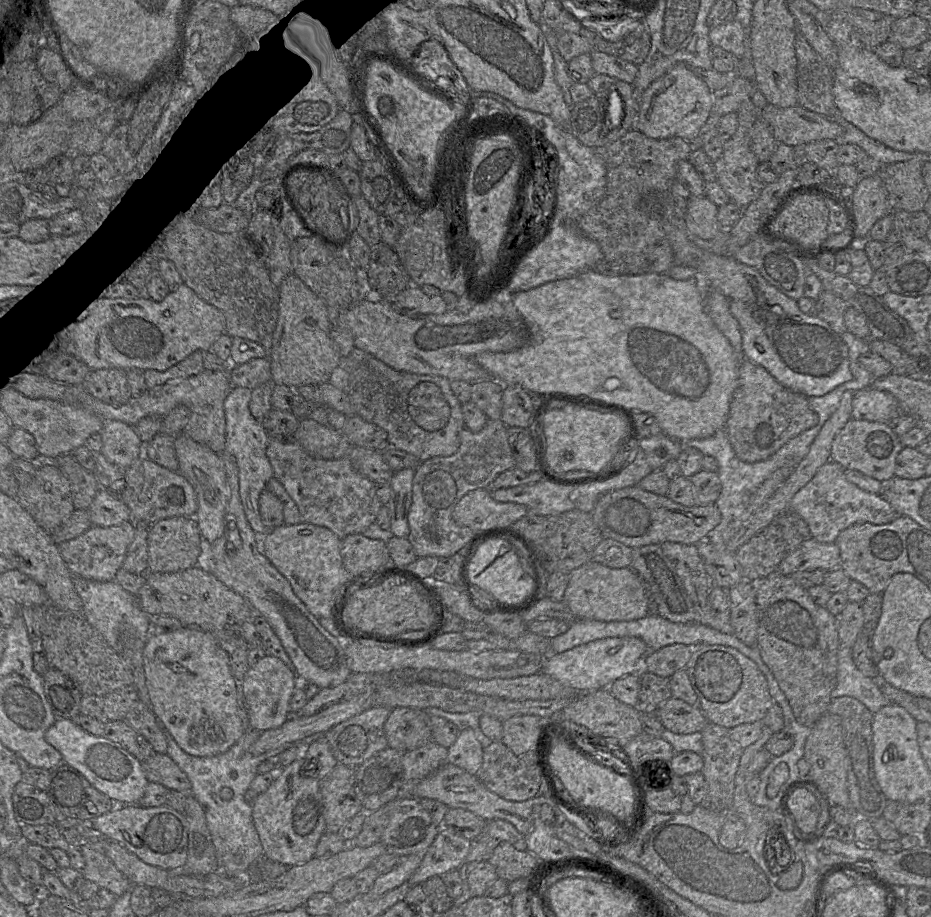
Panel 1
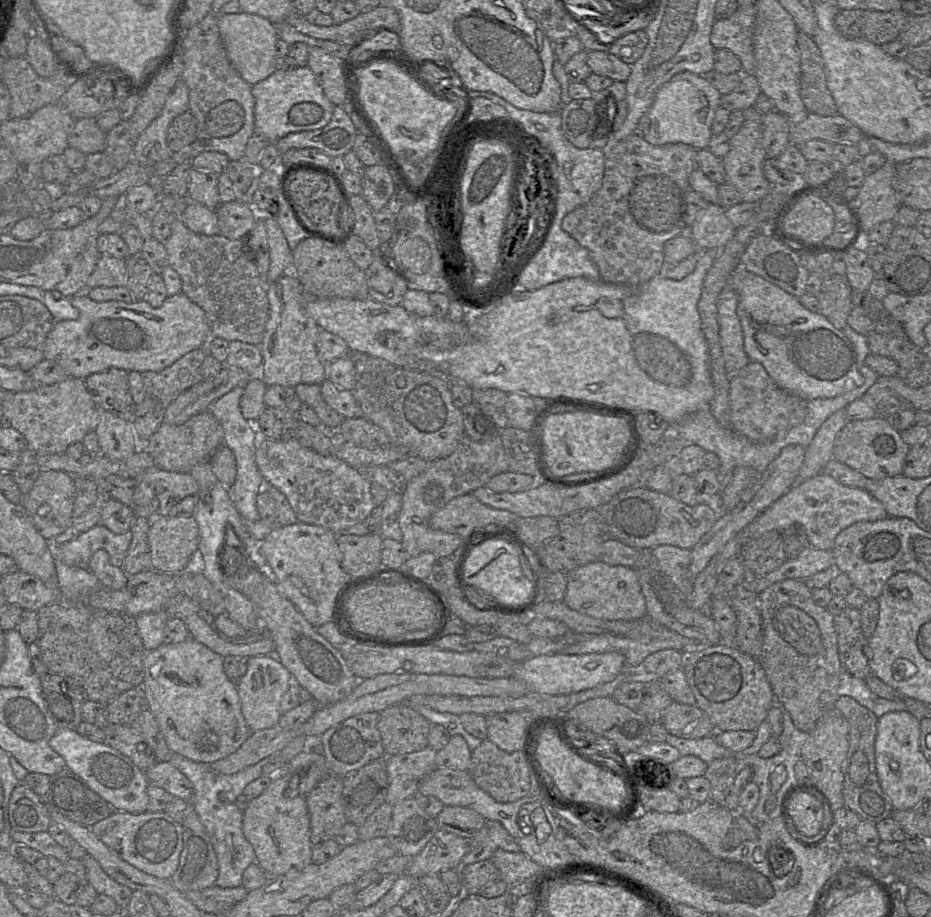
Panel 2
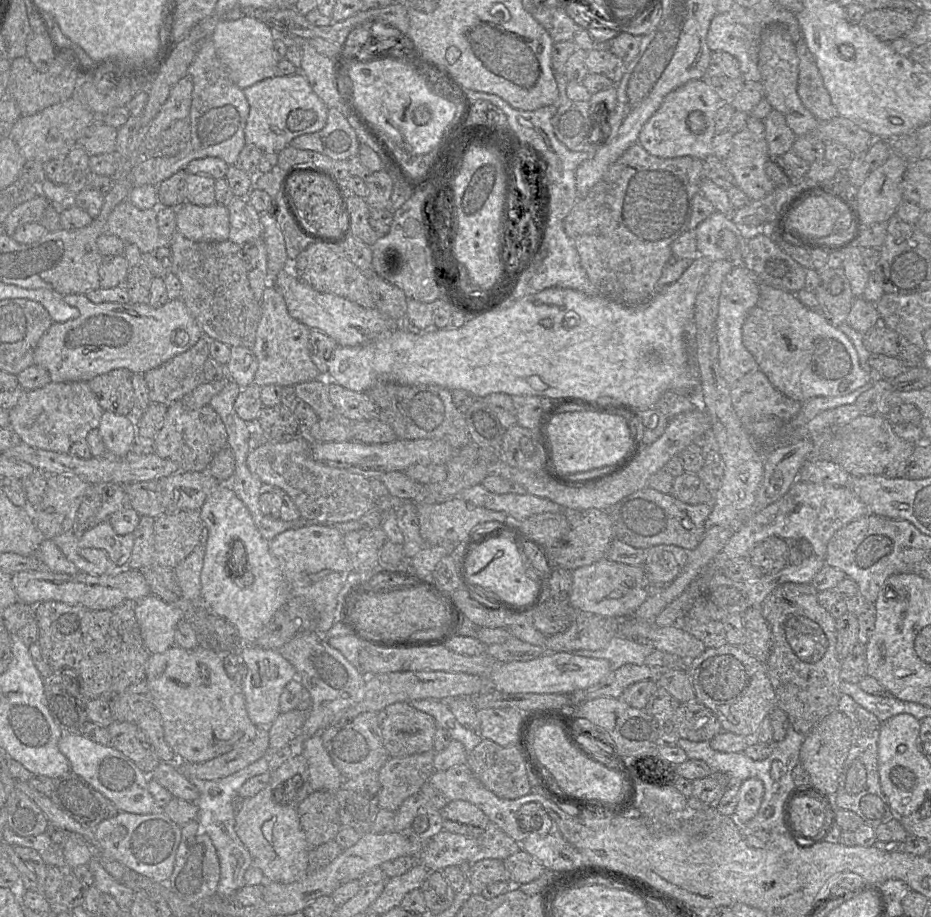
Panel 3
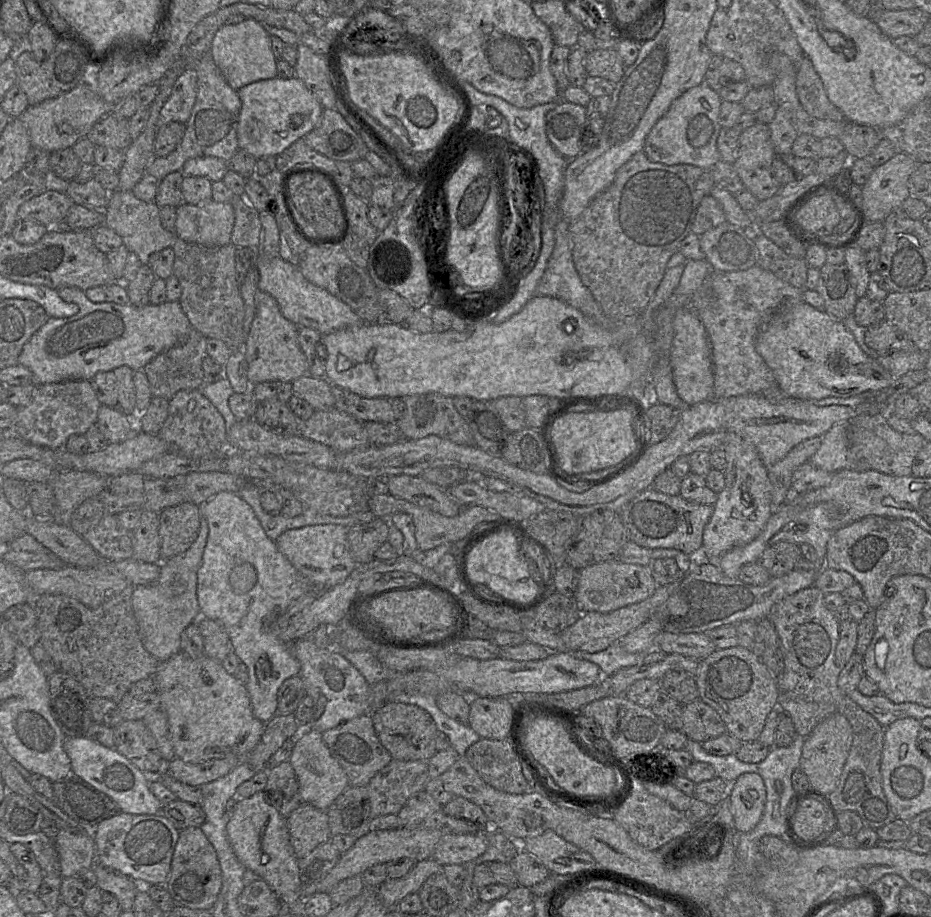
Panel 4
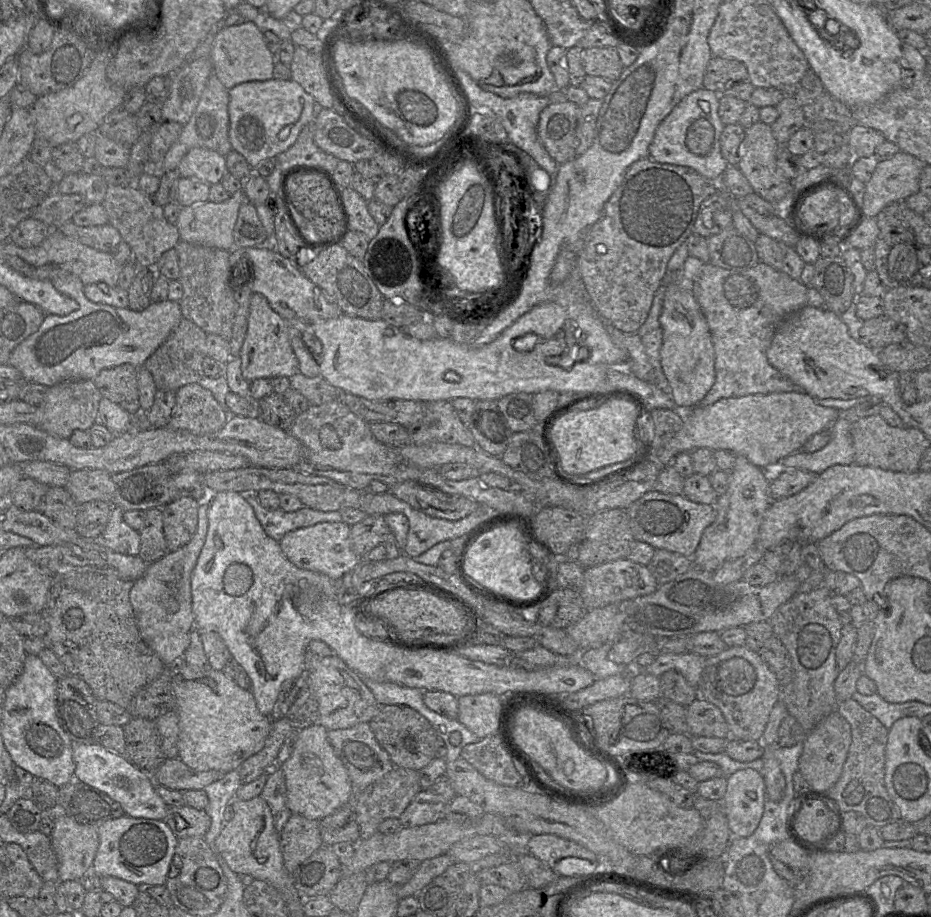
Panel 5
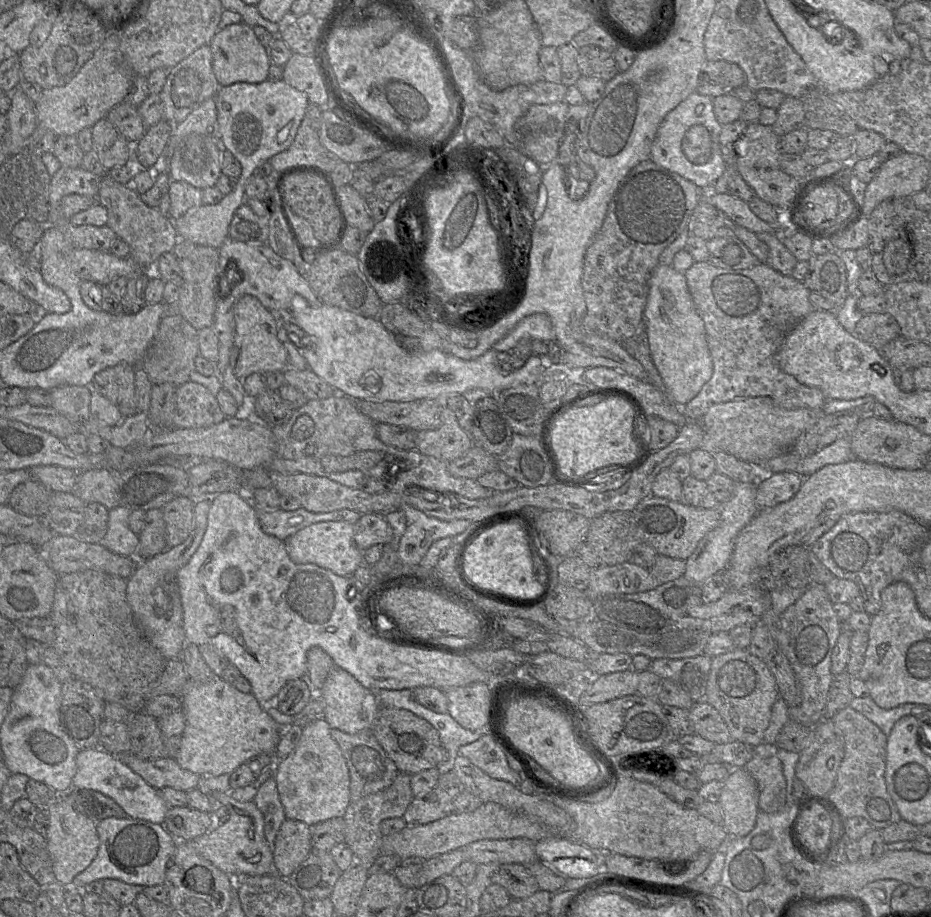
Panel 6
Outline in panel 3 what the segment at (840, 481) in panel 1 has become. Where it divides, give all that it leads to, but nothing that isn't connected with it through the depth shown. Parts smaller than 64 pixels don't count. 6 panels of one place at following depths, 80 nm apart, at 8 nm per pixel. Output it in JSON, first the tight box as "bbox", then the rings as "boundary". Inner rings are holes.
{"bbox":[721,480,871,560],"boundary":[[[797,480],[789,491],[776,502],[757,511],[743,526],[736,530],[721,552],[724,560],[748,558],[752,548],[760,541],[776,536],[787,541],[806,539],[813,547],[814,555],[824,559],[832,536],[852,521],[871,514],[868,507],[849,486],[832,486]]]}

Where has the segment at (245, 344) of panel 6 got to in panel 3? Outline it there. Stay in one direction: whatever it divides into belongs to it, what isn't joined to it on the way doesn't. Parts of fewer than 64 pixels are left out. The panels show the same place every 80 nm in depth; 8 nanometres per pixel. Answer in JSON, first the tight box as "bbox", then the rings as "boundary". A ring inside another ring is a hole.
{"bbox":[252,283,322,387],"boundary":[[[269,283],[263,291],[261,317],[252,347],[258,360],[254,383],[261,387],[270,384],[283,387],[322,378],[310,357],[310,331],[309,327],[289,314],[283,295],[272,283]]]}

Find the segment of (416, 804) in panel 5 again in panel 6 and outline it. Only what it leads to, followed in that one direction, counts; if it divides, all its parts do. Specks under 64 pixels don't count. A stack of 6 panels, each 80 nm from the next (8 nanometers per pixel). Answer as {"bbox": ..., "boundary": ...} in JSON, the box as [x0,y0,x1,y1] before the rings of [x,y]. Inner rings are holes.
{"bbox":[402,787,453,827],"boundary":[[[435,787],[422,797],[414,797],[402,818],[407,827],[415,827],[446,817],[452,812],[453,799]]]}

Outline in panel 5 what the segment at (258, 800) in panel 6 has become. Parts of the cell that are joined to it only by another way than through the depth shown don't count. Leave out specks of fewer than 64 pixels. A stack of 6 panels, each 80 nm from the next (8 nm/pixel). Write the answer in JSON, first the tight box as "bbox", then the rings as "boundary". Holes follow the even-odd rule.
{"bbox":[260,766,292,833],"boundary":[[[274,766],[267,772],[267,780],[260,796],[269,805],[274,827],[280,833],[292,814],[286,803],[285,776],[280,766]]]}

